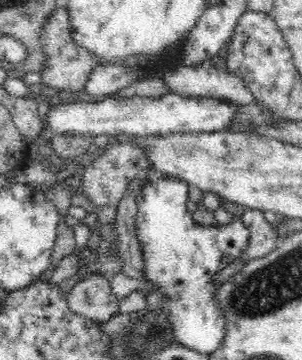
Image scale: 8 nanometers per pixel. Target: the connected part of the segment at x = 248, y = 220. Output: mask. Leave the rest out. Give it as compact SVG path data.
M246 208L241 216L244 226L250 230L249 245L239 260L257 259L276 249L278 230L264 217L264 211Z

